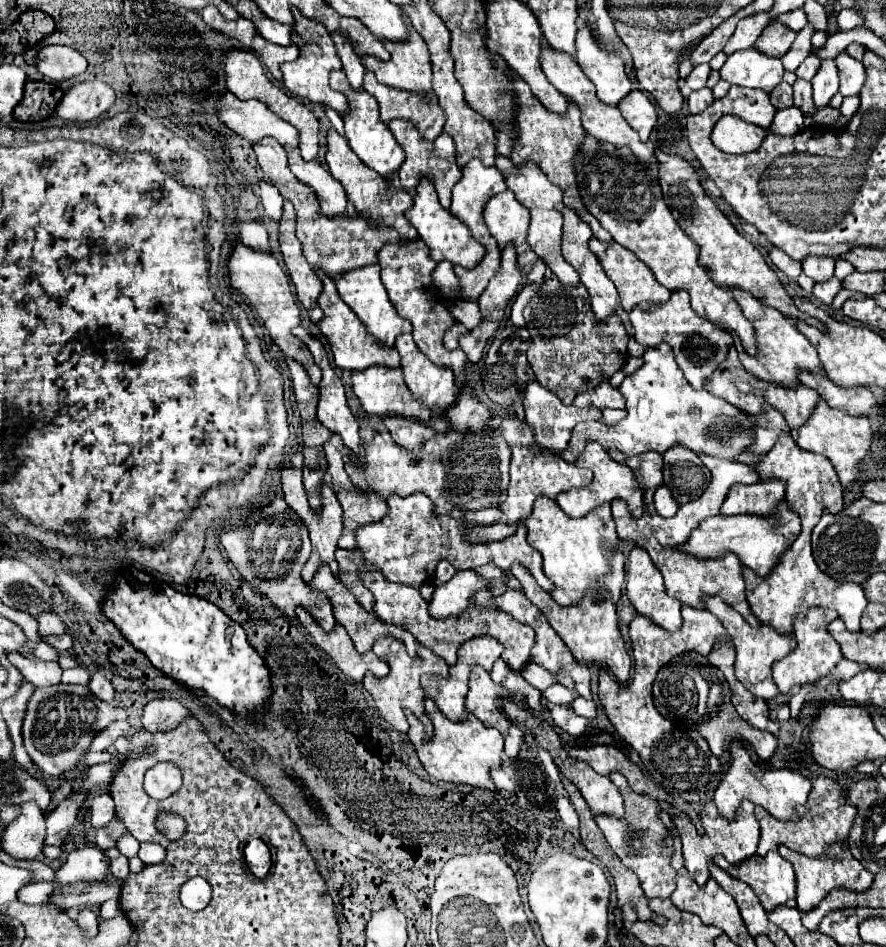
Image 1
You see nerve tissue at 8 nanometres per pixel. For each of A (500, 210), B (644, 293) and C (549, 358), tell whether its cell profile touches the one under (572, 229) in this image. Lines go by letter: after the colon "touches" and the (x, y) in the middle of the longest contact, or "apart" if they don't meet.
A: apart
B: touches (603, 269)
C: touches (591, 307)

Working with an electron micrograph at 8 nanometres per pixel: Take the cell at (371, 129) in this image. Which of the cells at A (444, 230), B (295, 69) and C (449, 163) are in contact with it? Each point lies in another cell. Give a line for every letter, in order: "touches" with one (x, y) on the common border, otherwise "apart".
A: apart
B: touches (338, 91)
C: touches (399, 144)

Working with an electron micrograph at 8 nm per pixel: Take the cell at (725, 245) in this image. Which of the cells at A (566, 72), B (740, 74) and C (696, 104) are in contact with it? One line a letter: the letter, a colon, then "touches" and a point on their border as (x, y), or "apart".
A: touches (655, 156)
B: apart
C: apart

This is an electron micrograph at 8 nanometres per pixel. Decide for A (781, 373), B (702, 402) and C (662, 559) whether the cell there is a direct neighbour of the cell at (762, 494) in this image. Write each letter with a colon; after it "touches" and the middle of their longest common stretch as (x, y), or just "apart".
A: apart
B: apart
C: touches (731, 487)

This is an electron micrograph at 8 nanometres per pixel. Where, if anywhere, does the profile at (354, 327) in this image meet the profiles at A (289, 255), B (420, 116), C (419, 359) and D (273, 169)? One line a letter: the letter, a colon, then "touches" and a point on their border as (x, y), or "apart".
A: touches (319, 295)
B: apart
C: touches (399, 355)
D: touches (325, 272)

